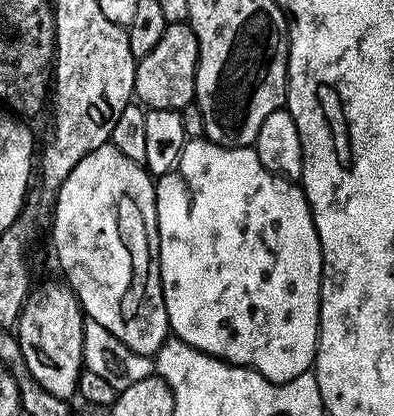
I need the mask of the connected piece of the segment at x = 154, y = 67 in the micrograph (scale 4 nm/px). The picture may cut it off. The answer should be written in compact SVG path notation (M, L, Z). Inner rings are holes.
M188 22L166 25L159 44L155 44L155 48L147 52L147 56L137 59L133 89L136 101L151 110L167 108L181 111L184 106L194 105L197 97L198 60L199 44Z

